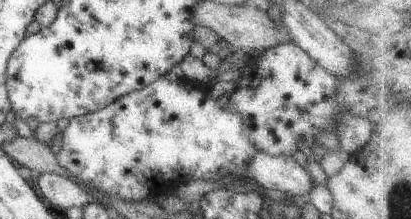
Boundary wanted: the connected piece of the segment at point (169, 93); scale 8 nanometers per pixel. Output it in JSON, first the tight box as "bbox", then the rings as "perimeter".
{"bbox":[55,77,259,202],"perimeter":[[[160,77],[153,83],[150,83],[138,90],[127,92],[125,95],[118,97],[115,101],[108,103],[104,108],[98,109],[96,112],[91,112],[70,120],[70,124],[62,135],[62,143],[60,152],[55,155],[62,170],[77,182],[78,186],[95,190],[112,200],[117,201],[132,201],[142,202],[153,197],[161,197],[176,191],[179,186],[190,182],[204,181],[220,181],[223,177],[232,176],[234,180],[245,179],[249,171],[249,164],[259,151],[257,146],[249,139],[247,135],[248,127],[245,125],[245,118],[236,111],[230,110],[228,107],[220,107],[216,99],[210,97],[208,91],[202,91],[198,87],[185,87],[182,80],[178,83],[168,81],[166,77]]]}

